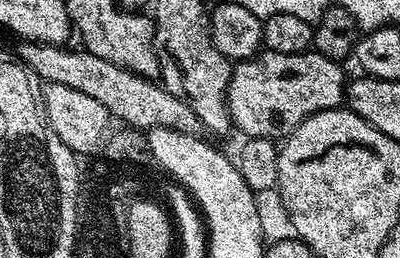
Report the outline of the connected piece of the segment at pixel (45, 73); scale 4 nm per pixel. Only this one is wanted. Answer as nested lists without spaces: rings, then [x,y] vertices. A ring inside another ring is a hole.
[[[21,41],[19,45],[20,50],[18,49],[18,57],[20,61],[23,62],[24,65],[32,71],[32,73],[37,74],[37,76],[40,77],[41,83],[45,84],[48,82],[53,82],[54,84],[64,84],[69,88],[74,88],[74,90],[86,93],[87,96],[92,96],[94,100],[98,100],[100,104],[104,105],[108,109],[108,113],[113,119],[121,118],[122,121],[120,122],[123,123],[125,127],[135,127],[137,130],[145,132],[149,130],[157,130],[158,128],[170,128],[171,130],[177,130],[178,132],[186,132],[187,134],[199,135],[201,133],[202,127],[200,125],[200,121],[198,120],[198,116],[194,116],[194,112],[190,112],[190,104],[186,104],[182,100],[178,100],[178,96],[174,96],[172,93],[170,93],[159,81],[150,78],[143,78],[142,76],[138,76],[134,72],[130,72],[129,70],[123,70],[121,66],[115,66],[114,64],[110,64],[110,60],[102,60],[102,56],[94,56],[93,54],[91,54],[90,51],[83,48],[77,48],[77,50],[64,50],[68,48],[63,48],[61,45],[47,46],[44,42],[25,41]]]

